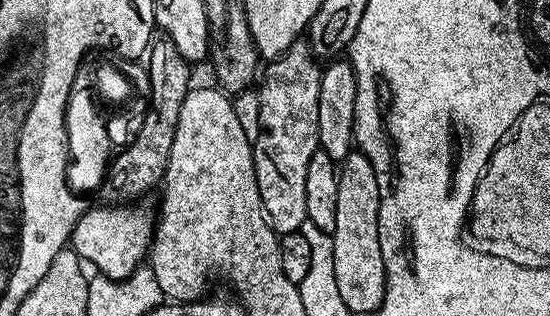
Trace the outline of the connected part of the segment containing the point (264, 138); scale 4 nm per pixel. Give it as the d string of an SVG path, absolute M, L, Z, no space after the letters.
M300 38L289 46L289 50L285 50L276 60L266 65L261 76L261 83L257 88L260 96L260 118L259 133L253 139L255 177L263 208L267 212L267 219L279 234L300 231L307 220L305 178L309 171L309 158L313 158L313 154L319 151L317 98L321 98L322 77L323 68L315 53L312 52L310 43Z

